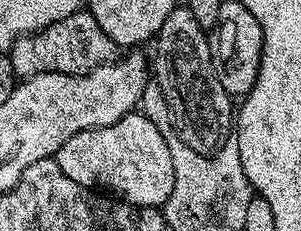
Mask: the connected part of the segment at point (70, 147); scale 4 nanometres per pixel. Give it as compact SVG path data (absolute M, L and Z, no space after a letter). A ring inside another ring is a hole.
M142 111L130 112L113 126L73 134L53 157L68 178L92 190L114 194L137 208L162 209L173 194L172 145Z

